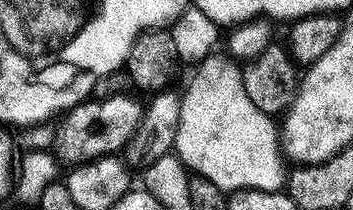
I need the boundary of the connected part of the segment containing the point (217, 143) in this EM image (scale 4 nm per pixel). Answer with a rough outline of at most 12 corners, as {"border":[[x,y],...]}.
{"border":[[225,55],[195,65],[175,155],[226,194],[278,192],[273,117]]}

